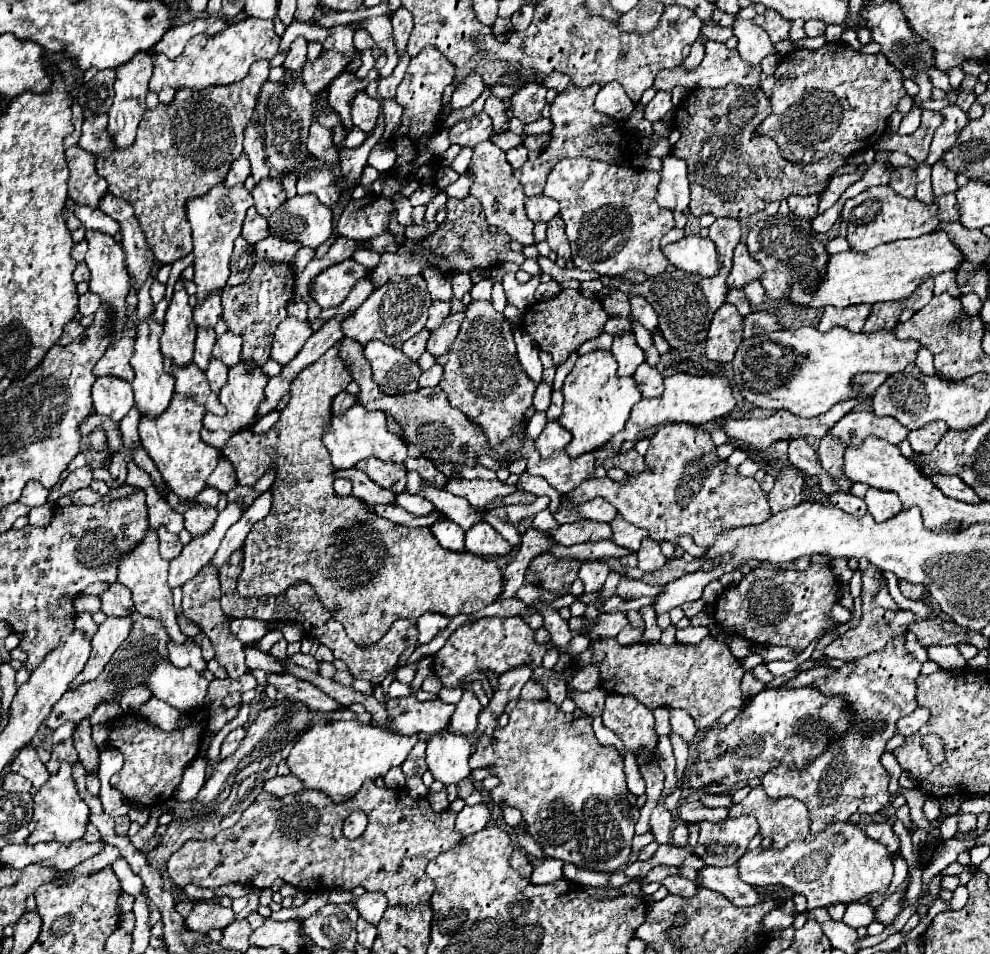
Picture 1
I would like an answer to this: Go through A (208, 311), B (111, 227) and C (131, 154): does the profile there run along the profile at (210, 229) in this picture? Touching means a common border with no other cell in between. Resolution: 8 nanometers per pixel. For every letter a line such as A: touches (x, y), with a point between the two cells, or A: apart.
A: touches (208, 295)
B: apart
C: touches (187, 216)

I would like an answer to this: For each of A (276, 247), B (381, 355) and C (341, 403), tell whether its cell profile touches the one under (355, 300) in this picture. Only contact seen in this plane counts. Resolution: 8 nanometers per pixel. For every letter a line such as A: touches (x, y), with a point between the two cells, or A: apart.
A: apart
B: apart
C: apart

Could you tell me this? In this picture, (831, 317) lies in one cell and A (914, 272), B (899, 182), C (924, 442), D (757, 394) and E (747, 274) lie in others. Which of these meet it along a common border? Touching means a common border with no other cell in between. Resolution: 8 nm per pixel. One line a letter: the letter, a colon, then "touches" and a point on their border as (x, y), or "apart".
A: touches (847, 305)
B: apart
C: apart
D: touches (839, 325)
E: apart

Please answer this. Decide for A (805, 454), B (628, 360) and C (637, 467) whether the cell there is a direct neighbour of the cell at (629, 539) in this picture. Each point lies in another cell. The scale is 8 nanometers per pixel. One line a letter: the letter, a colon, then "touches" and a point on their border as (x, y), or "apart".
A: apart
B: apart
C: apart

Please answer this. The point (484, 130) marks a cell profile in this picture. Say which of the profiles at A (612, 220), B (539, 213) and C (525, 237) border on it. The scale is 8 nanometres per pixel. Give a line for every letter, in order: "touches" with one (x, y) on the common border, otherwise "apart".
A: apart
B: apart
C: touches (480, 143)

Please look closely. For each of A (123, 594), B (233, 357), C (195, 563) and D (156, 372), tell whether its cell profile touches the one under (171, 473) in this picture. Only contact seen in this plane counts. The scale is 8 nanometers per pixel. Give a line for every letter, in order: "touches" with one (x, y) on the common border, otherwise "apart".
A: apart
B: apart
C: apart
D: touches (160, 413)

